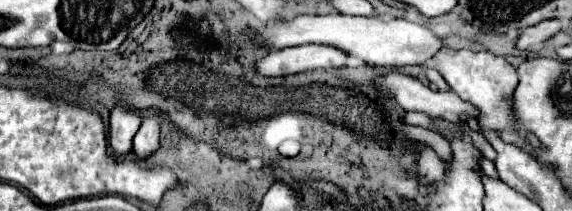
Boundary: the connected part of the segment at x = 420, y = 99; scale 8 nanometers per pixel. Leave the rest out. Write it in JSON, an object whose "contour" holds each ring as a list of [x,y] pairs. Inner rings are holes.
{"contour":[[[387,74],[377,78],[399,102],[403,110],[423,112],[427,116],[441,116],[449,122],[467,122],[469,118],[477,118],[479,110],[473,108],[469,102],[461,100],[455,92],[447,90],[431,90],[429,86],[421,84],[419,80],[403,74]]]}

